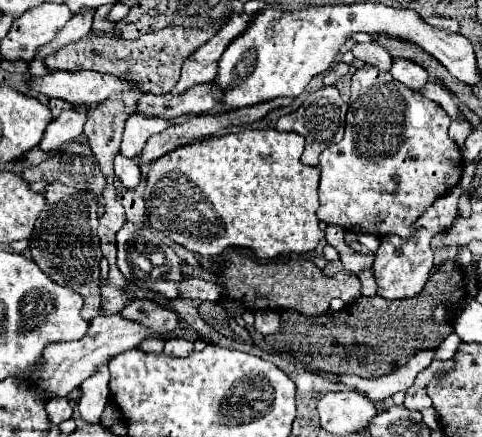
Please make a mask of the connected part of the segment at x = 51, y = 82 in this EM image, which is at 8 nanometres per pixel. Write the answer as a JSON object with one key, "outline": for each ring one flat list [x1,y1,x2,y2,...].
{"outline":[[55,71,39,79,31,79,35,91,63,99,71,105,95,107,99,101,109,99,115,93,139,93,143,89,117,75,101,75,97,71]]}

